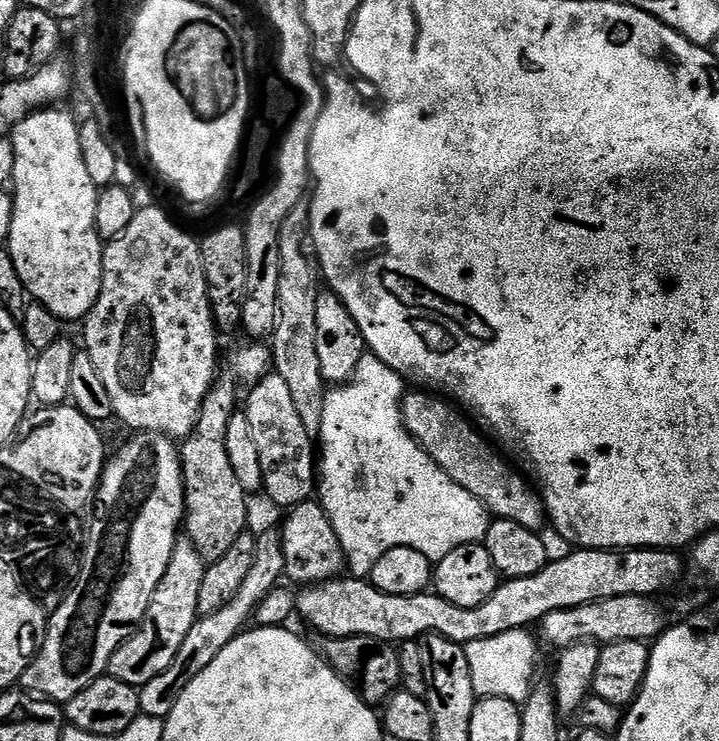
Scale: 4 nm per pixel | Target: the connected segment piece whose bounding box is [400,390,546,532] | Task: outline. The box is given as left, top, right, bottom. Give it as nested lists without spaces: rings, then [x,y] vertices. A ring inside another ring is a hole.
[[[424,390],[412,391],[405,395],[400,406],[404,425],[434,463],[454,482],[458,482],[462,490],[470,490],[470,494],[474,494],[474,498],[478,498],[493,517],[518,522],[518,526],[526,526],[526,530],[540,532],[546,524],[546,513],[539,491],[531,483],[528,485],[507,464],[509,461],[475,427],[472,429],[459,416],[461,413],[447,399]]]

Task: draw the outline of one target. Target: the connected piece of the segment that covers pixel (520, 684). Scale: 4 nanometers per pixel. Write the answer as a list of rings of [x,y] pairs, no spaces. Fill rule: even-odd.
[[[519,628],[464,645],[466,662],[470,662],[470,682],[474,682],[477,697],[506,698],[522,706],[534,687],[532,679],[536,676],[536,644],[537,637],[531,631]]]

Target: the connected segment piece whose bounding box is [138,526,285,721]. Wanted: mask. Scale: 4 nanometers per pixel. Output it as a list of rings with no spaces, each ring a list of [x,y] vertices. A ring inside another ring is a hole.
[[[273,526],[256,536],[254,566],[250,566],[242,586],[238,589],[238,594],[234,594],[234,598],[230,598],[230,602],[222,606],[222,610],[214,610],[214,614],[196,619],[194,626],[190,626],[190,634],[186,634],[186,642],[178,646],[178,654],[174,654],[174,662],[170,662],[170,666],[166,666],[166,670],[162,670],[158,678],[150,678],[150,682],[146,682],[138,690],[141,716],[167,720],[170,710],[174,710],[174,705],[178,703],[178,698],[182,698],[182,690],[186,690],[192,679],[202,674],[202,670],[206,670],[206,666],[210,666],[210,662],[214,662],[214,658],[218,658],[218,654],[222,654],[222,650],[226,650],[226,646],[234,642],[234,638],[249,627],[262,598],[266,598],[266,594],[270,594],[270,590],[277,588],[284,579],[280,529]]]

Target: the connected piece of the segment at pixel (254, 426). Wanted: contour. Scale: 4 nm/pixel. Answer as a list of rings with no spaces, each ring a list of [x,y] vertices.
[[[275,374],[264,376],[248,392],[248,405],[243,405],[246,422],[250,422],[250,431],[254,434],[254,442],[258,446],[258,459],[262,461],[263,495],[268,495],[280,510],[298,506],[302,502],[313,499],[318,488],[318,460],[314,455],[314,437],[302,426],[302,417],[294,407],[290,389],[282,377]]]

